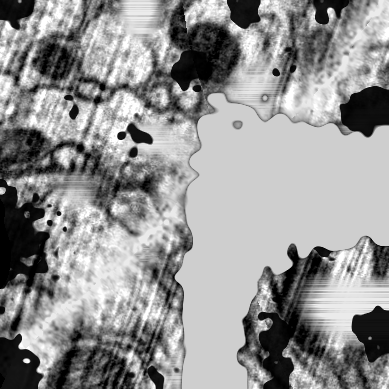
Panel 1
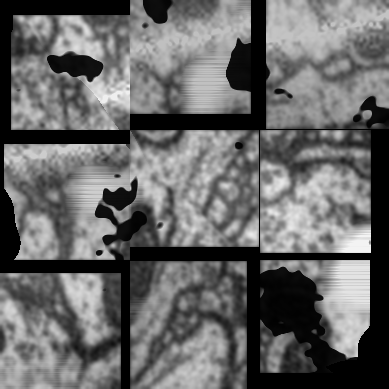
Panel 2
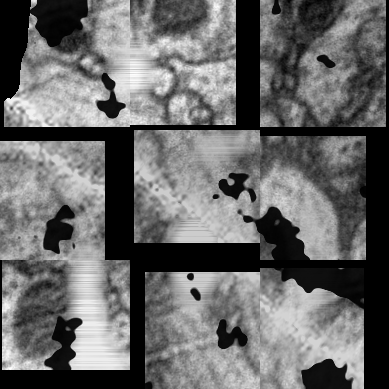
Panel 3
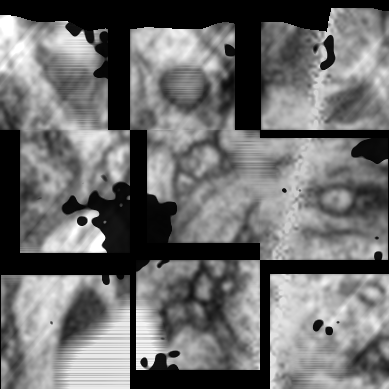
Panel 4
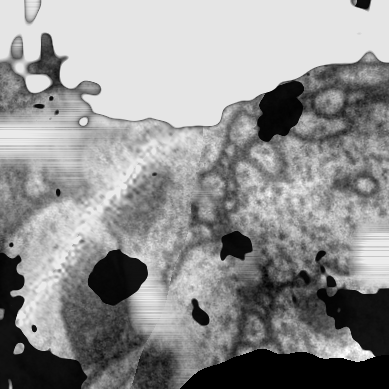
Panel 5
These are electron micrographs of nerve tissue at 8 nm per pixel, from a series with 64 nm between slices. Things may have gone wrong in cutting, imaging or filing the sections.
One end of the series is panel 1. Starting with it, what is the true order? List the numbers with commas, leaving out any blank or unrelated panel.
1, 2, 3, 4, 5

